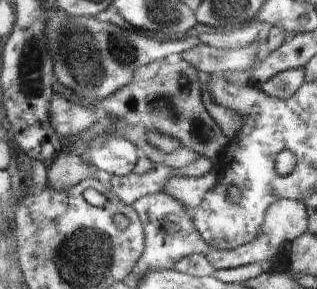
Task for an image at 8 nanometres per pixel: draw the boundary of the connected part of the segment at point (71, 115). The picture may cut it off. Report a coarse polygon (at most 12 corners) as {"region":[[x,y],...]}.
{"region":[[56,95],[52,123],[60,135],[92,127],[96,111]]}

